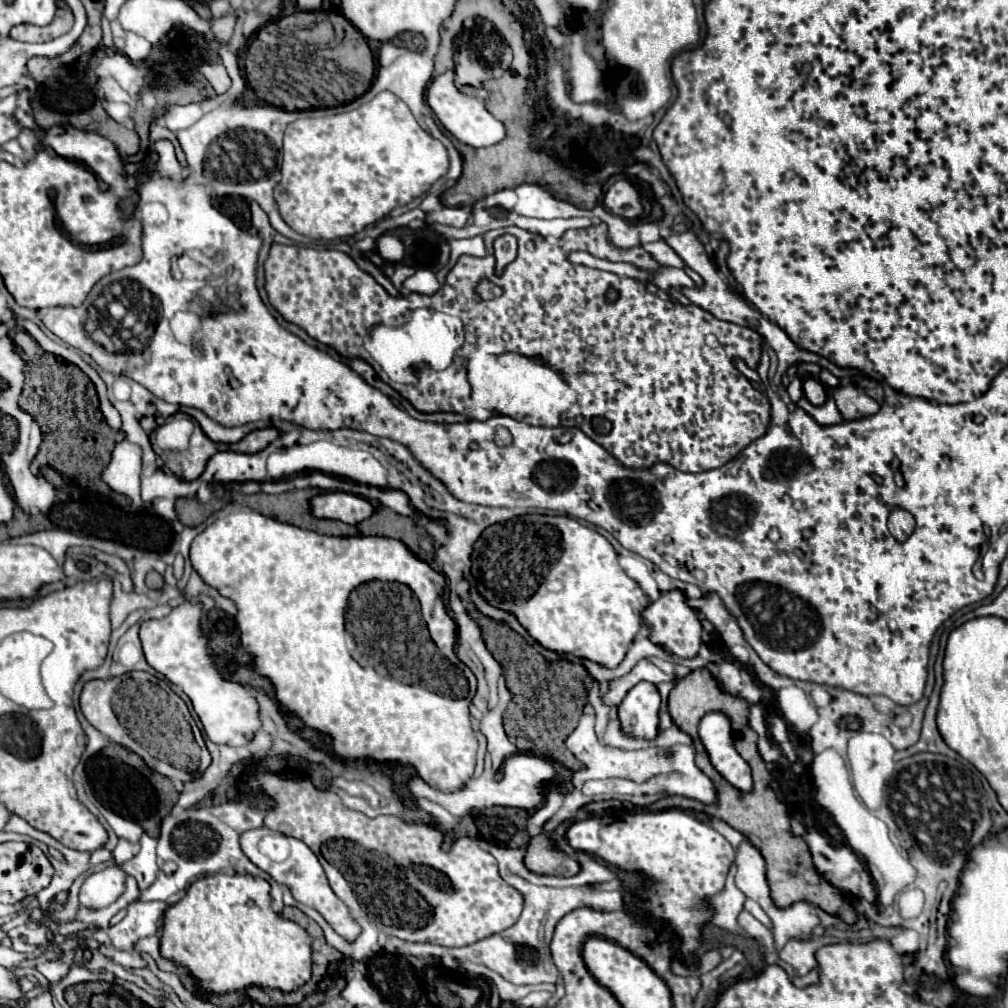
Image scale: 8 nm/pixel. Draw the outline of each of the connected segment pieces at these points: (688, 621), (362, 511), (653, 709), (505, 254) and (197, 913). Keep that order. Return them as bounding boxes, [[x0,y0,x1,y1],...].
[[642,589,702,657],[310,491,374,525],[618,683,660,739],[494,235,516,273],[160,873,312,993]]

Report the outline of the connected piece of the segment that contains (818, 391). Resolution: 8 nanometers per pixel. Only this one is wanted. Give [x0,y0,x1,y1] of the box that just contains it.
[804,377,826,405]

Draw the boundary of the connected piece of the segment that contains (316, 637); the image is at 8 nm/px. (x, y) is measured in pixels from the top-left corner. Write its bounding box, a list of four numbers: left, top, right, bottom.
[190,509,478,791]

